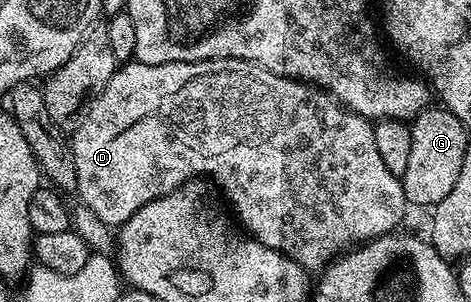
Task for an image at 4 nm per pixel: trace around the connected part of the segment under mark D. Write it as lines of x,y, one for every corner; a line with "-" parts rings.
211,58
201,62
167,62
155,66
129,60
117,69
104,90
91,99
87,112
88,115
79,119
79,126
70,134
72,159
76,169
74,190
75,193
80,193
79,201
86,208
90,208
98,216
98,220
102,220
107,226
113,228
118,228
123,222
130,220
130,216
134,216
138,208
150,204
150,200
165,198
184,183
203,176
213,183
216,181
224,189
229,204
236,209
235,217
238,222
240,217
239,225
251,237
266,244
266,248
274,248
285,254
287,258
293,258
305,270
320,272
329,262
335,262
341,254
353,249
357,244
370,242
374,238
382,237
383,234
393,233
399,227
396,225
403,220
404,213
409,213
410,210
404,195
402,179
394,176
390,168
386,168
382,155
374,145
373,123
369,119
358,116
352,110
341,106
327,90
300,82
296,78
278,76
262,68
257,62
247,62
241,58

